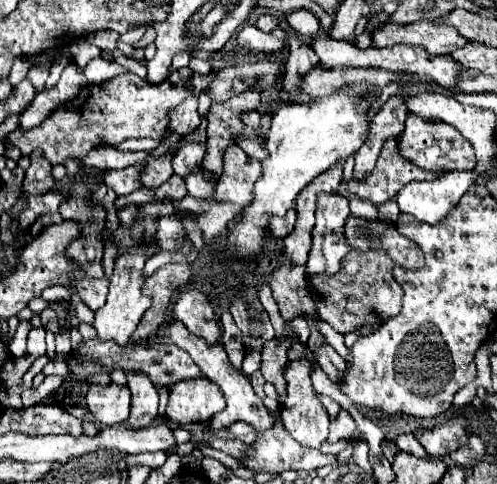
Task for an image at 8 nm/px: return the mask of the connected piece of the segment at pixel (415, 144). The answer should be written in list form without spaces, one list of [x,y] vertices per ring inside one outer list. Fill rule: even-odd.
[[[422,116],[406,118],[406,130],[400,138],[400,152],[404,158],[426,170],[472,170],[472,166],[476,164],[472,144],[466,138],[462,138],[462,134],[456,128],[444,124],[442,120],[426,120]]]

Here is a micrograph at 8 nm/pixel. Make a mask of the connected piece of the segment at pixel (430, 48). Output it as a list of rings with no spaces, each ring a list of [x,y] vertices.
[[[420,20],[408,26],[384,24],[382,28],[378,28],[378,32],[374,32],[372,40],[374,40],[372,46],[378,48],[394,46],[394,44],[422,46],[432,56],[450,54],[468,44],[468,40],[450,24],[434,24],[428,20]]]

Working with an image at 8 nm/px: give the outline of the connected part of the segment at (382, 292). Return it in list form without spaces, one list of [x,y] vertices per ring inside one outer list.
[[[380,250],[350,252],[342,262],[342,270],[336,276],[318,276],[312,280],[310,292],[318,304],[320,318],[342,336],[362,326],[388,320],[396,316],[402,306],[402,288],[392,278],[392,260]]]

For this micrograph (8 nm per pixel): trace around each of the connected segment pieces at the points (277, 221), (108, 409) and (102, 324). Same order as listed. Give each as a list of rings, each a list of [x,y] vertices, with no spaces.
[[[290,210],[286,218],[274,218],[274,220],[270,222],[270,232],[272,232],[272,236],[276,236],[276,238],[286,238],[286,236],[292,232],[294,222],[296,222],[296,210]]]
[[[90,384],[86,394],[86,406],[100,424],[106,426],[122,424],[128,420],[130,412],[130,390],[120,388],[116,384],[110,386]]]
[[[138,242],[138,246],[130,248],[128,252],[120,254],[116,258],[116,266],[114,266],[114,274],[110,278],[110,292],[108,292],[106,304],[94,312],[92,326],[96,328],[98,340],[114,340],[118,346],[126,346],[130,342],[130,336],[136,330],[142,314],[152,304],[152,300],[142,294],[142,284],[144,284],[144,280],[142,280],[142,268],[144,268],[146,260],[150,256],[154,256],[158,250],[160,250],[158,244]]]

